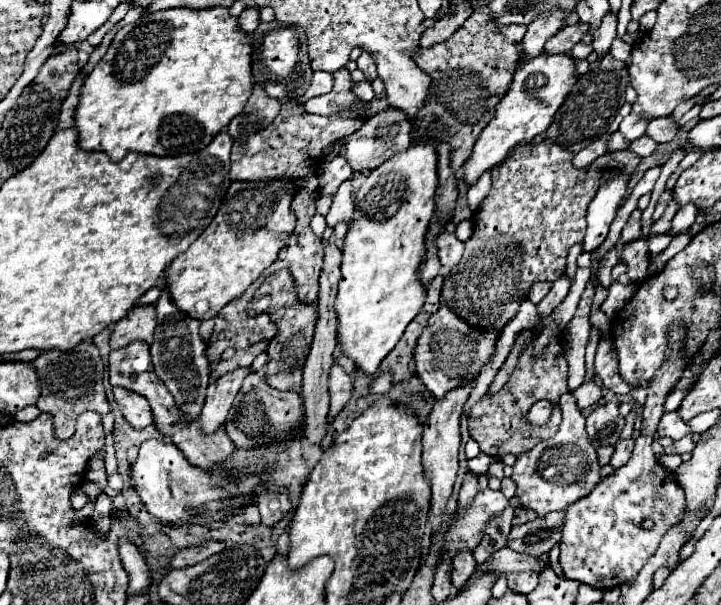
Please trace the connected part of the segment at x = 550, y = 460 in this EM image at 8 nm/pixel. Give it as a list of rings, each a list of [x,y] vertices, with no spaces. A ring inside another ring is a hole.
[[[571,393],[561,397],[559,407],[563,413],[559,431],[551,439],[535,445],[531,451],[521,453],[513,465],[511,475],[511,479],[517,483],[517,497],[521,499],[523,507],[533,509],[539,517],[551,511],[567,509],[581,497],[587,497],[599,481],[597,451],[587,437],[585,415],[579,411]]]

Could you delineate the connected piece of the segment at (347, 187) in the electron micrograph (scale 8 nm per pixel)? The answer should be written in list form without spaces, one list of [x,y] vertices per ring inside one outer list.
[[[345,181],[333,197],[331,209],[327,213],[327,225],[335,227],[341,219],[349,219],[353,215],[353,199],[351,199],[351,181]]]

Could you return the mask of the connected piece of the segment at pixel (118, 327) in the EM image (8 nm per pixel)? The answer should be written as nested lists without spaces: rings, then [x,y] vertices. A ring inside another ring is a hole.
[[[153,305],[133,307],[121,321],[115,323],[111,335],[111,349],[127,347],[133,341],[145,341],[147,345],[151,345],[155,325],[157,325],[157,313]]]

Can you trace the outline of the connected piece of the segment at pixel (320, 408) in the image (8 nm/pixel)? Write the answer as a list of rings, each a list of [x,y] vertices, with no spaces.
[[[335,243],[325,245],[325,263],[319,277],[319,321],[311,345],[311,353],[303,367],[303,401],[305,401],[305,437],[313,445],[321,445],[325,433],[327,433],[327,413],[329,413],[329,369],[333,363],[333,353],[337,349],[337,313],[333,309],[335,297],[337,297],[337,283],[339,283],[339,265],[341,265],[341,251],[335,247]]]

